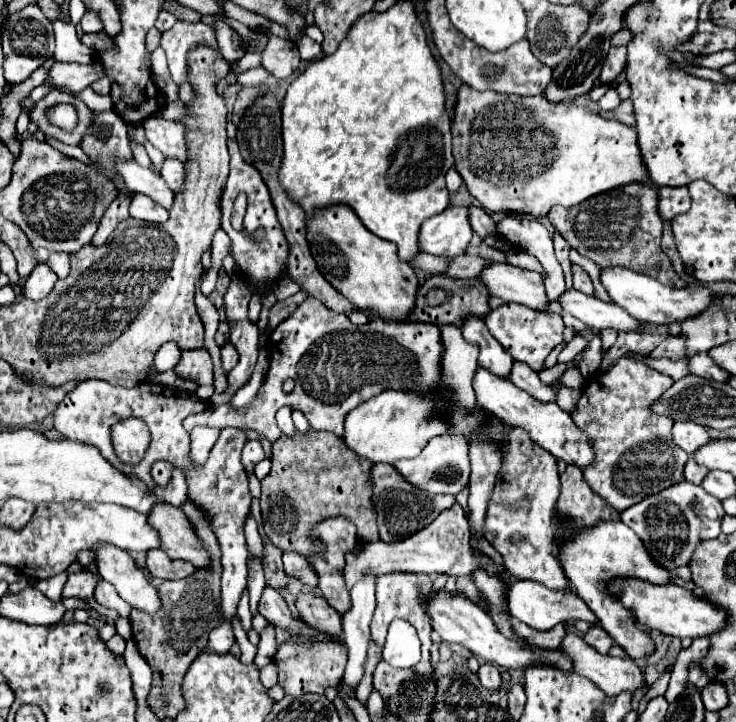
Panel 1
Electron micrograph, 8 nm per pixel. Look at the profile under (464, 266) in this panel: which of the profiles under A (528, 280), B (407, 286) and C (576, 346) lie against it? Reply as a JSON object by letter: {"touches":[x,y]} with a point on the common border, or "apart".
{"A":{"touches":[481,269]},"B":"apart","C":"apart"}

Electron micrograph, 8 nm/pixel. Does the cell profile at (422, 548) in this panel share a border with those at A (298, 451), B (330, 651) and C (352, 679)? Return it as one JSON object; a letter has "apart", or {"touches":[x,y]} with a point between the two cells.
{"A":{"touches":[370,542]},"B":"apart","C":{"touches":[360,580]}}

